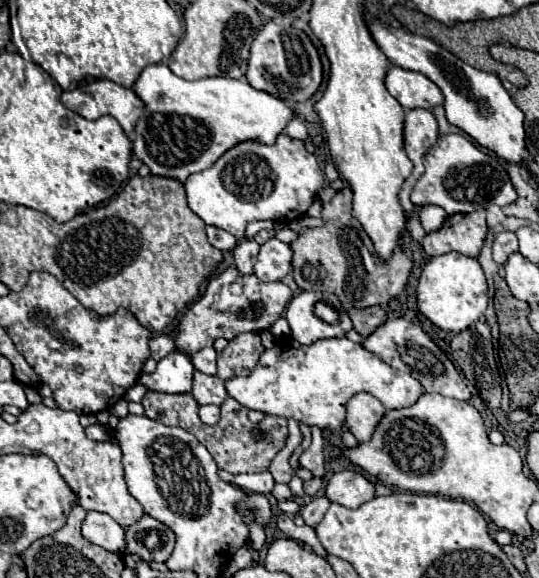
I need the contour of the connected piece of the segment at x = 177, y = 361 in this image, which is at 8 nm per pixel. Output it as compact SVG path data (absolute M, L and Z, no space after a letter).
M169 353L157 363L155 373L143 373L139 383L159 393L189 393L193 381L193 363L185 353Z

